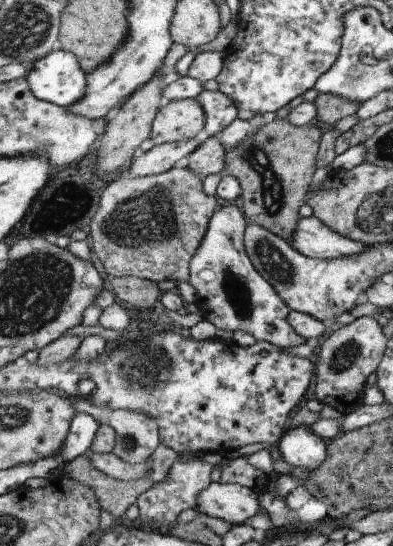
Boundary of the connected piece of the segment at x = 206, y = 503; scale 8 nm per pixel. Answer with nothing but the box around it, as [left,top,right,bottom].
[198,482,263,525]

